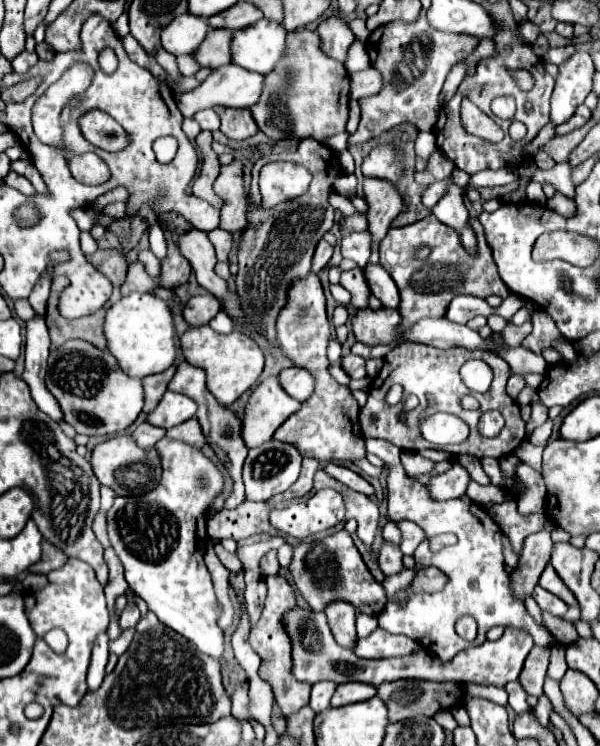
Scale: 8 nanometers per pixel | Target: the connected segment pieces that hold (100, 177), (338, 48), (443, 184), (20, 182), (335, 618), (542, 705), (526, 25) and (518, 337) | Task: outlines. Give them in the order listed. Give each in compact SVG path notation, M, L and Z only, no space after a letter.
M68 153L68 167L72 177L76 177L79 182L86 185L100 185L110 177L106 163L96 153L84 153L84 155Z
M330 17L318 25L318 35L322 49L328 57L346 63L348 49L354 43L354 35L342 17Z
M452 175L446 177L446 179L442 179L442 181L438 181L438 183L434 183L434 185L430 185L430 187L424 191L424 195L422 195L422 203L424 203L428 209L432 209L450 185L452 185Z
M10 171L10 173L4 177L4 181L6 181L6 185L10 185L10 187L14 187L14 189L22 191L24 195L32 195L32 193L34 193L32 183L30 183L26 177L22 177L22 175L14 173L14 171Z
M332 601L332 605L328 605L324 613L328 617L328 625L334 633L334 639L342 647L352 649L356 643L356 609L352 609L348 601Z
M542 695L540 699L538 699L538 705L534 707L534 717L536 717L536 721L540 723L540 725L544 725L544 727L550 727L550 721L548 721L548 715L550 715L550 711L552 711L552 705L550 705L550 701L546 699L546 695Z
M525 21L519 24L517 36L521 36L523 40L532 44L541 33L542 32L538 26L534 25L530 21Z
M507 323L507 326L504 328L504 335L510 343L520 343L527 335L532 331L532 324L523 324L518 327L512 325L512 323Z

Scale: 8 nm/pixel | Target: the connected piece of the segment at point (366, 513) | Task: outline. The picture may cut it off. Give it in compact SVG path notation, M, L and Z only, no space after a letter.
M322 469L316 473L314 477L314 489L310 493L316 493L324 487L330 487L330 489L336 489L342 497L344 497L344 503L346 503L346 515L345 520L356 519L358 521L358 537L364 545L372 545L378 531L380 531L380 511L378 511L378 505L368 499L366 495L358 493L358 491L352 491L348 489L346 485L334 481L332 477L328 477Z

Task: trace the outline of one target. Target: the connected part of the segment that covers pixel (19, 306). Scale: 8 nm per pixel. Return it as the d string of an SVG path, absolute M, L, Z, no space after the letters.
M26 299L16 301L16 303L14 303L14 307L16 307L16 315L18 315L22 321L32 321L32 317L36 317L34 309L30 307L30 303L28 303Z

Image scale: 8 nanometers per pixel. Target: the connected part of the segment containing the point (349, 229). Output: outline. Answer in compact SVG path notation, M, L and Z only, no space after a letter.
M358 213L354 217L344 217L340 221L340 233L342 235L348 235L348 233L366 231L366 225L368 225L368 221L366 221L366 215L362 215L362 213Z

